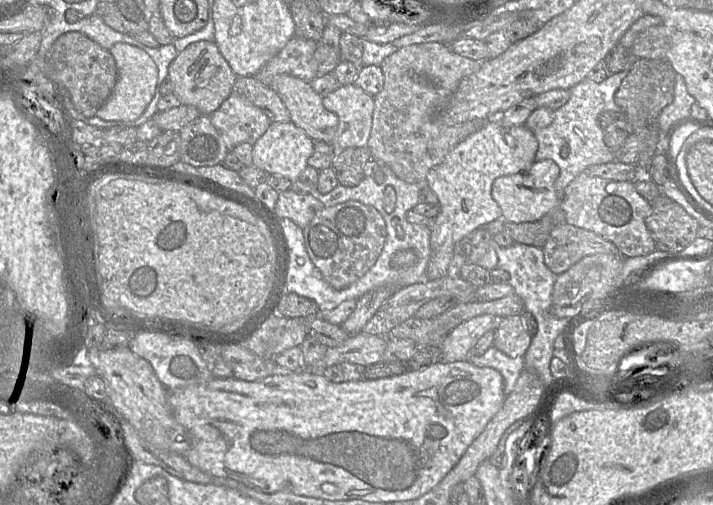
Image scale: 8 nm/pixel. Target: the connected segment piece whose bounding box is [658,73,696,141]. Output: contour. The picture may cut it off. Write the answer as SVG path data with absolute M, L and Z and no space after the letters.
M676 73L673 101L662 110L658 118L659 132L665 133L668 141L679 124L690 120L690 109L695 102L694 97L687 91L684 78Z

